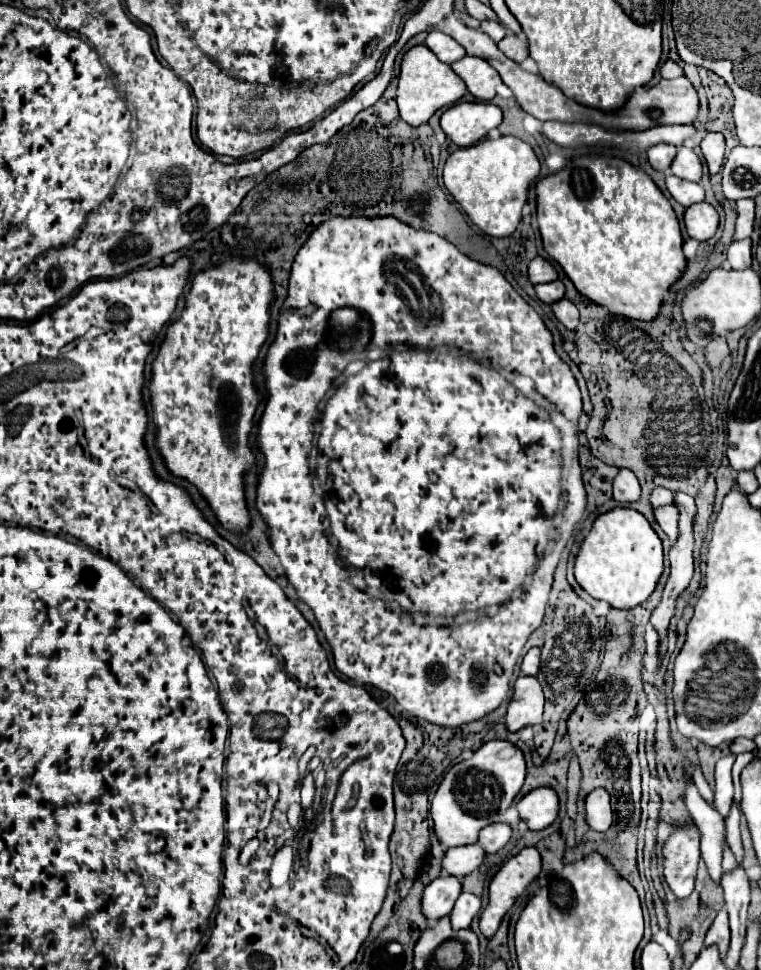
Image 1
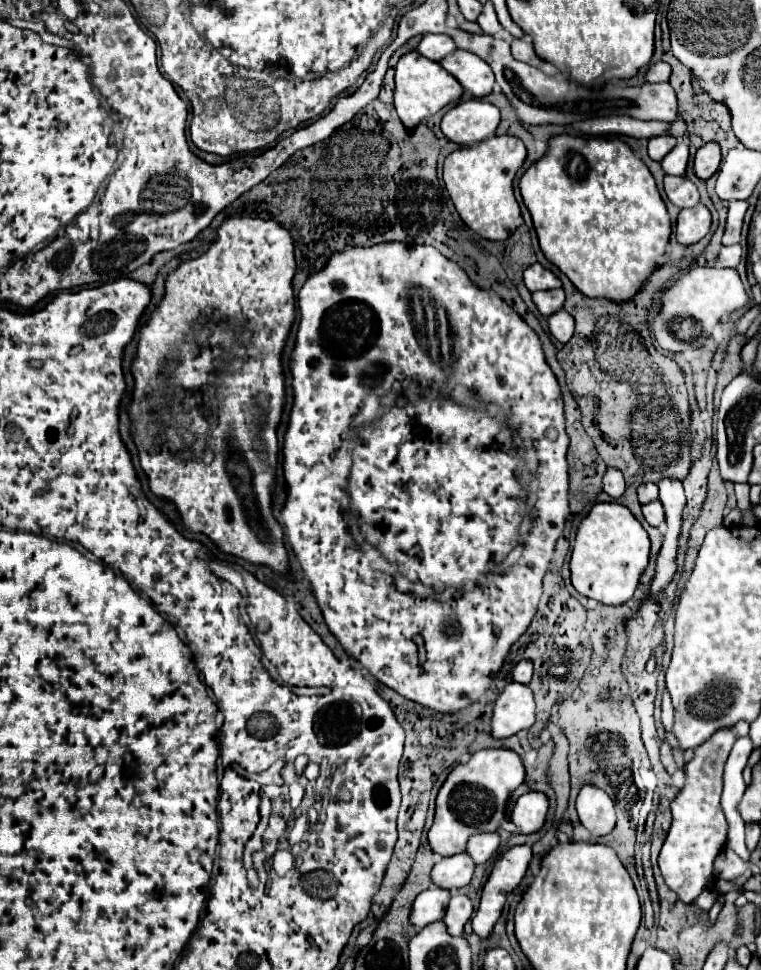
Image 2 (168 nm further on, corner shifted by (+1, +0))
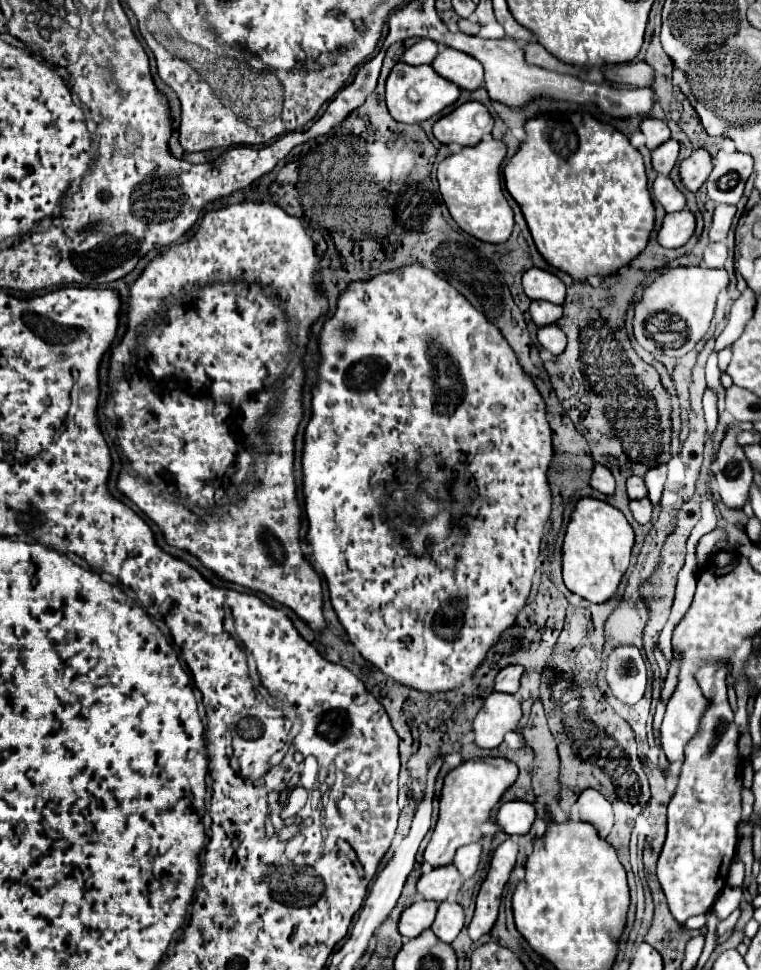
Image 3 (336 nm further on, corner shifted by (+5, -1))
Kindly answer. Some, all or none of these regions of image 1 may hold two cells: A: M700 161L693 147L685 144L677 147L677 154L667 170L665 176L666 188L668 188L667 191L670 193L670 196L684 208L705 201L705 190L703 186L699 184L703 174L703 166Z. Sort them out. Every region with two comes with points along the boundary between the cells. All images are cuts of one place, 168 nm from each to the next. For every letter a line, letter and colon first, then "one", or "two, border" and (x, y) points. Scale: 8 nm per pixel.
A: two, border (667, 173), (669, 172), (698, 183)

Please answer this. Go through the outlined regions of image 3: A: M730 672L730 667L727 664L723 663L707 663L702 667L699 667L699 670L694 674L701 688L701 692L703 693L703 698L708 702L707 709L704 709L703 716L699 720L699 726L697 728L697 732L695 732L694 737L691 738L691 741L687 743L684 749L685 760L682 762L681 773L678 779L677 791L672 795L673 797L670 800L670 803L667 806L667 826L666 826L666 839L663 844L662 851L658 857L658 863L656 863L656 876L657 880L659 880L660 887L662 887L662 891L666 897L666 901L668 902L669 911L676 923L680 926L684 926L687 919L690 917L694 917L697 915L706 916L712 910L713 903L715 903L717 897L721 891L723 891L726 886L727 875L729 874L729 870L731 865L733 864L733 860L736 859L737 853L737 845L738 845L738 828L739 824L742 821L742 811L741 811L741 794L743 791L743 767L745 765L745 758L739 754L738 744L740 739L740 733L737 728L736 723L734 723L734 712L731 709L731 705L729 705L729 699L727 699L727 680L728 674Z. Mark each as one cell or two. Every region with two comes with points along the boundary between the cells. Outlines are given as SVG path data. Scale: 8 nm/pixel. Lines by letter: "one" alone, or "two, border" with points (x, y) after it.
A: one

